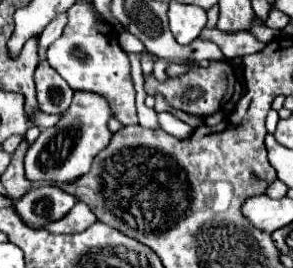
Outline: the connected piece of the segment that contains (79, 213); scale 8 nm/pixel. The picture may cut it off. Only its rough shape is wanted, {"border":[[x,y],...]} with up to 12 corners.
{"border":[[76,202],[64,218],[46,228],[54,234],[86,230],[96,216],[84,202]]}

